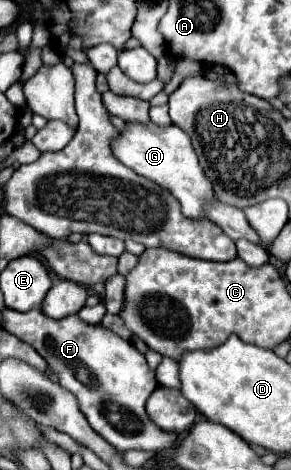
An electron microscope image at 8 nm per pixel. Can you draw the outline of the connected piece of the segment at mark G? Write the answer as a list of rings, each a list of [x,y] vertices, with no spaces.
[[[152,122],[148,124],[128,124],[124,132],[116,138],[114,146],[114,156],[130,166],[134,172],[140,176],[156,182],[158,186],[166,188],[174,198],[182,204],[182,214],[192,220],[202,220],[206,218],[206,210],[214,198],[214,186],[210,186],[210,180],[206,180],[204,170],[198,164],[198,156],[194,154],[194,148],[190,144],[190,138],[184,130],[178,126],[156,126]]]

